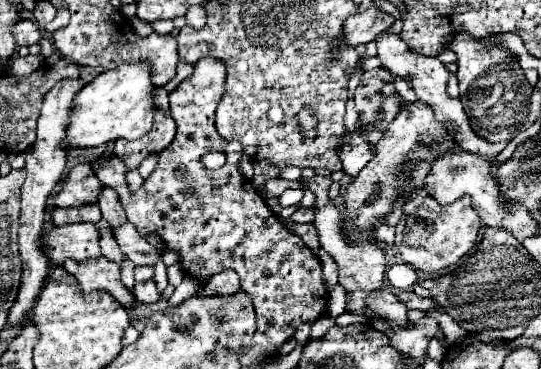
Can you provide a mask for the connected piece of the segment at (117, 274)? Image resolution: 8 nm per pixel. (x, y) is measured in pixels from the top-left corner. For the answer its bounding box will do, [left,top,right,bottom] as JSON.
[63,256,135,312]

